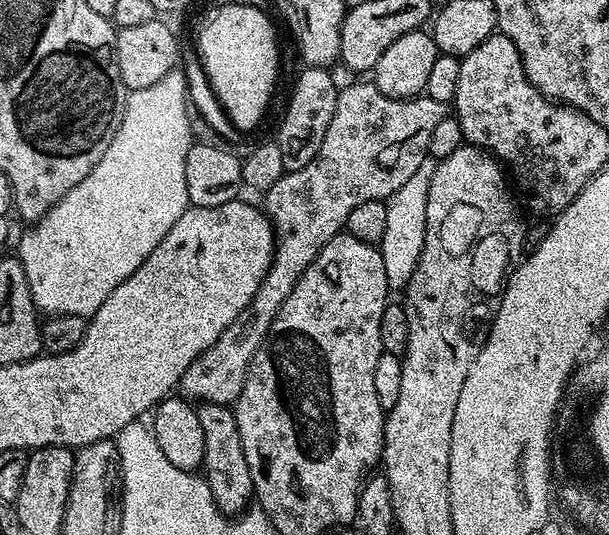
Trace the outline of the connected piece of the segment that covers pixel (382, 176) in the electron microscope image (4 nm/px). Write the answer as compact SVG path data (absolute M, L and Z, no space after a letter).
M354 80L350 88L337 93L334 120L330 120L330 128L326 128L326 137L322 140L322 148L318 148L318 156L314 156L306 168L287 171L280 177L278 184L263 191L262 209L271 220L272 233L276 235L272 263L258 292L254 292L254 300L250 300L238 320L234 320L234 324L230 324L230 328L226 328L226 332L222 332L222 336L218 336L218 340L206 348L206 352L199 354L180 377L178 390L183 397L197 403L213 402L223 406L235 404L248 379L248 369L256 351L263 344L270 324L278 316L286 296L290 296L294 284L298 284L302 272L310 268L320 249L334 235L344 230L344 221L352 209L358 208L358 204L366 200L388 199L395 190L402 188L402 184L406 184L406 180L410 180L410 176L414 176L414 172L418 172L418 164L429 157L428 145L433 128L449 114L449 107L438 100L430 100L426 96L391 98L371 81Z

